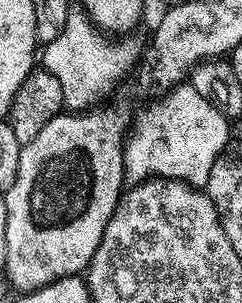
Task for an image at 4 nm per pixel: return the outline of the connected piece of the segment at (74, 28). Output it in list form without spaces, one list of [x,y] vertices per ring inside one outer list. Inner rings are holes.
[[[72,21],[57,40],[46,43],[41,50],[42,69],[61,80],[63,104],[71,112],[94,107],[100,101],[98,98],[107,93],[123,74],[123,66],[119,63],[123,58],[122,52],[110,46],[103,39],[106,37],[90,21],[82,21]]]

